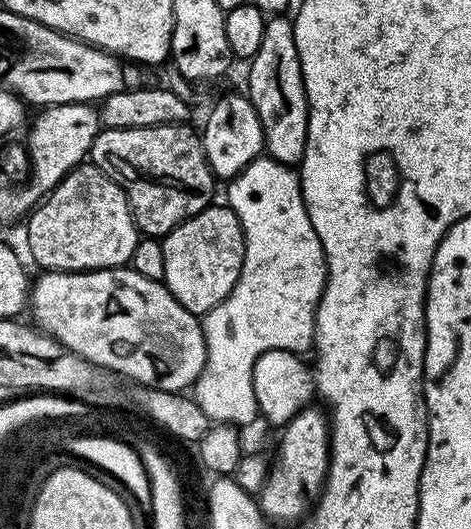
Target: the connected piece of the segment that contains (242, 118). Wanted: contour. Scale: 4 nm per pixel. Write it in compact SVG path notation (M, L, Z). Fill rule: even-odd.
M230 92L215 102L214 109L206 116L206 125L200 128L200 135L208 166L218 178L233 178L243 172L257 156L263 155L266 142L256 106L252 106L249 95L241 96L238 92Z

